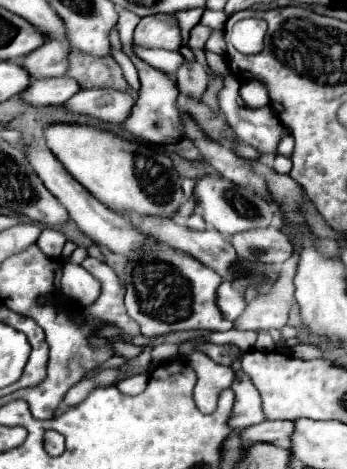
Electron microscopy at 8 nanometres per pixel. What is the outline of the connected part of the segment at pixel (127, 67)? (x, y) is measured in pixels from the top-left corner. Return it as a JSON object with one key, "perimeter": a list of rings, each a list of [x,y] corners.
{"perimeter":[[[116,26],[112,29],[112,32],[110,32],[109,40],[112,44],[112,56],[121,67],[126,81],[134,91],[139,92],[140,82],[138,71],[130,58],[122,52],[121,42]]]}

